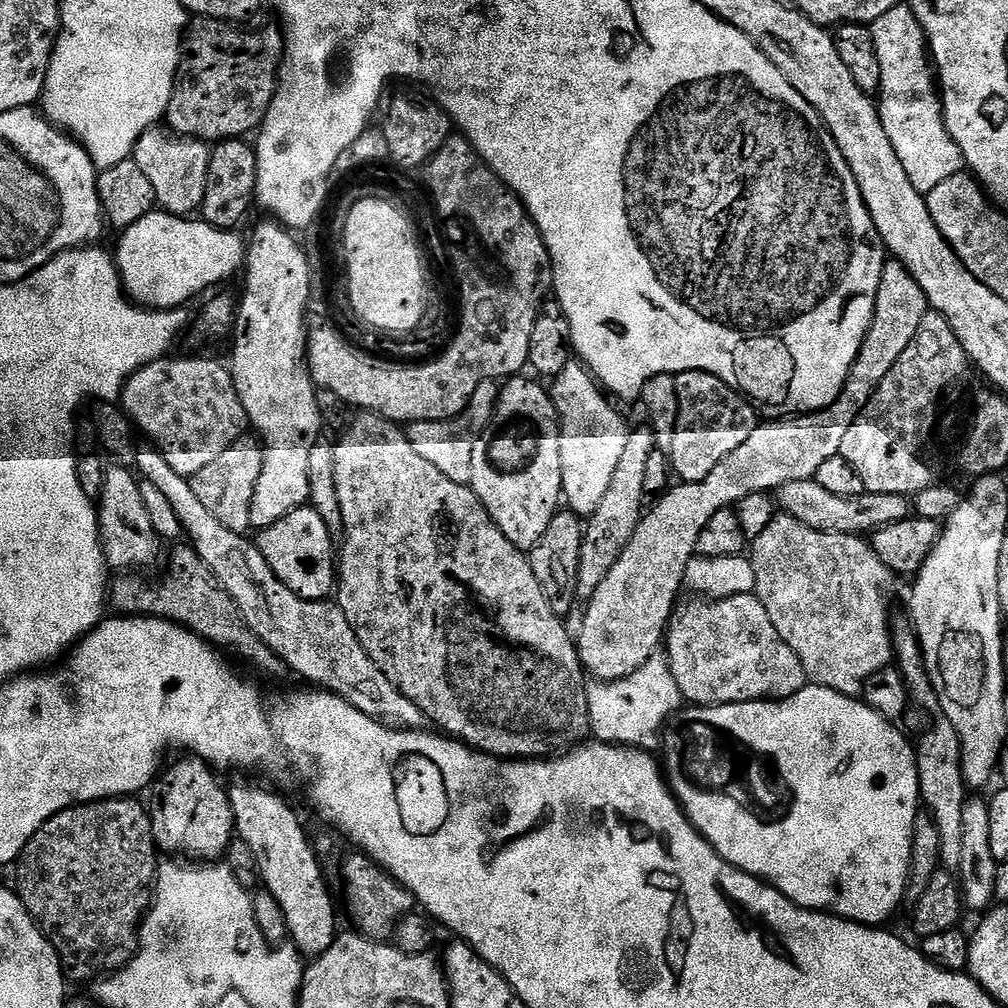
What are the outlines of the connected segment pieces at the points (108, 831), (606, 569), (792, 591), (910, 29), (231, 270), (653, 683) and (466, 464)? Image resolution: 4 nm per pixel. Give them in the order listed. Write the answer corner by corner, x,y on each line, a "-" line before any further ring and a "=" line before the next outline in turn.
113,798
111,800
95,800
92,804
75,804
73,808
62,810
50,818
36,833
34,838
24,847
24,853
14,865
16,871
16,884
14,891
20,897
20,901
26,906
26,910
36,919
36,924
44,931
44,937
54,946
54,950
60,956
60,963
64,970
65,981
76,984
84,984
87,980
91,982
107,978
114,972
125,968
132,961
140,942
140,926
147,916
149,908
152,907
152,897
156,887
158,875
158,849
156,839
152,833
152,817
149,809
139,804
136,798
=
633,427
629,431
622,458
618,458
618,470
614,470
614,478
610,478
610,487
598,510
587,517
577,574
577,597
591,598
598,590
602,580
610,574
610,570
626,550
630,538
634,538
634,530
638,530
640,518
646,511
646,466
649,465
650,454
654,454
657,447
656,435
652,433
651,427
643,427
=
778,514
764,533
751,541
750,559
756,579
754,595
766,606
774,630
782,634
782,642
798,654
798,662
802,662
802,670
811,683
859,697
868,679
893,663
894,628
890,620
888,624
887,588
894,581
894,573
878,558
867,539
810,530
798,518
=
904,2
894,6
894,10
886,10
886,14
882,14
882,18
875,20
870,27
874,46
878,50
878,62
882,66
882,82
878,93
880,121
886,130
886,138
890,138
890,146
894,146
906,170
906,178
910,178
914,190
927,194
941,185
946,178
963,173
966,168
962,150
958,150
944,125
944,108
938,108
944,106
944,101
934,100
934,94
938,91
938,81
934,75
927,39
918,18
=
154,210
150,214
146,214
146,218
138,218
138,222
134,222
134,226
123,229
119,233
120,245
114,248
114,259
116,262
116,269
120,271
120,282
124,286
124,291
137,305
143,306
149,310
180,310
185,307
184,303
187,300
192,300
195,296
200,296
203,294
207,288
212,288
215,284
220,284
223,280
228,280
232,275
239,273
241,269
245,267
246,264
246,240
245,237
240,237
236,235
235,231
224,230
219,234
208,234
212,236
200,236
200,228
202,229
202,224
199,219
192,220
196,218
185,218
182,216
174,216
170,212
163,210
=
663,655
651,656
642,666
621,680
592,682
588,684
588,717
592,727
591,735
599,743
652,750
662,740
666,725
681,711
685,703
683,694
674,682
667,659
=
487,380
482,382
482,386
478,386
476,395
470,398
463,412
453,420
407,425
406,433
410,446
414,446
414,450
418,450
420,457
426,458
426,462
443,470
446,478
451,478
453,482
459,484
471,485
470,462
474,462
474,442
484,433
484,427
488,425
494,414
500,397
500,389
501,385
497,381

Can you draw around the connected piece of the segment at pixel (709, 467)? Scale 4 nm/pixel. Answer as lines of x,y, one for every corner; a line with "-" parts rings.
682,372
676,376
678,382
678,422
672,435
670,449
671,469
680,475
679,479
685,484
702,482
716,466
726,458
726,454
734,454
750,434
758,427
758,413
739,392
735,392
722,378
709,372

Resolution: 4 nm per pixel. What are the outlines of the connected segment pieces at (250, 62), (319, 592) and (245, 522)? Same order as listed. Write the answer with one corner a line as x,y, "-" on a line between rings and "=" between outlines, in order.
196,18
189,23
182,40
183,59
176,72
176,86
166,113
167,127
175,135
189,140
219,142
244,138
249,135
247,132
255,133
259,129
272,105
284,58
284,34
273,24
266,25
261,32
239,32
236,29
239,27
222,20
=
311,506
296,508
290,514
286,514
286,518
274,522
274,526
259,529
257,536
260,537
255,537
254,543
262,558
266,558
270,570
274,570
279,580
287,588
294,590
294,594
298,594
303,600
328,600
331,592
333,595
338,584
338,568
334,563
334,552
332,556
334,533
326,526
326,522
322,522
322,514
318,514
318,510
314,510
=
245,434
237,438
210,466
198,470
191,476
192,489
196,497
206,505
206,510
222,522
229,530
247,533
252,528
250,522
250,502
254,502
254,486
258,486
258,478
262,474
264,449
257,437

